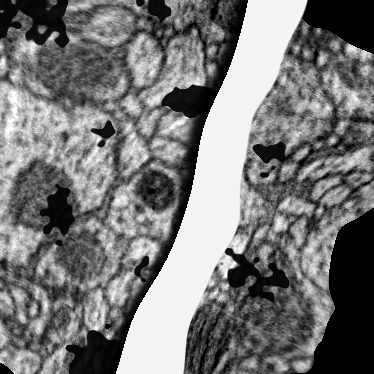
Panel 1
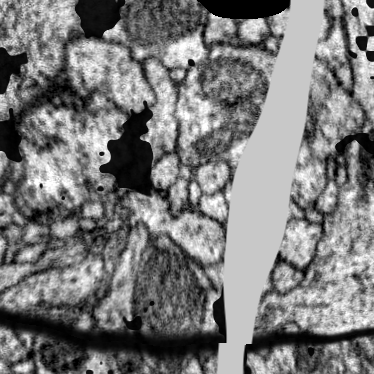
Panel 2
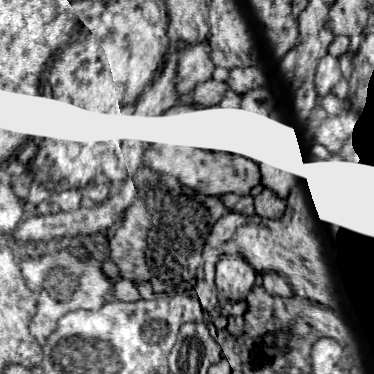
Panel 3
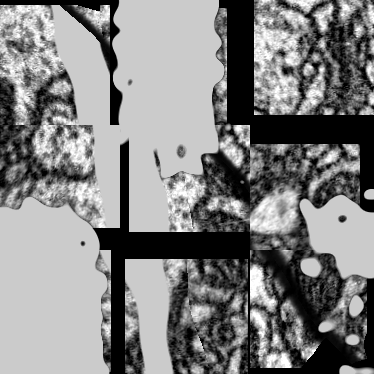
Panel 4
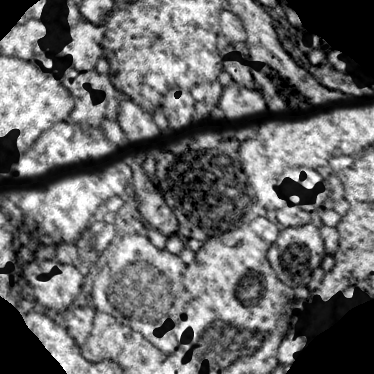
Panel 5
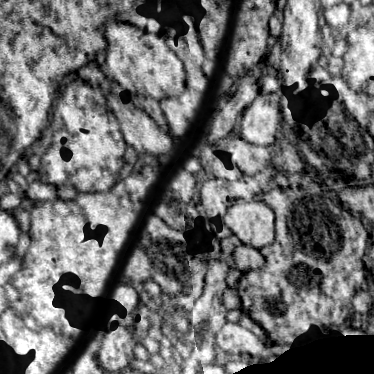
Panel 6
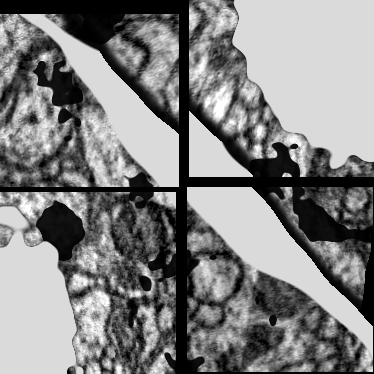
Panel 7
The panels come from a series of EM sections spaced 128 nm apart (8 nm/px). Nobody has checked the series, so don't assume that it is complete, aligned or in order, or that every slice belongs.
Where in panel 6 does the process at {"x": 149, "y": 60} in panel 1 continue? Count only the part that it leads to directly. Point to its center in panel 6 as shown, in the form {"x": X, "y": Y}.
{"x": 140, "y": 132}

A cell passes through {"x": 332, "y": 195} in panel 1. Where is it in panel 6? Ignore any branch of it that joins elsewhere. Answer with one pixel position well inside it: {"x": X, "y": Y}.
{"x": 336, "y": 17}

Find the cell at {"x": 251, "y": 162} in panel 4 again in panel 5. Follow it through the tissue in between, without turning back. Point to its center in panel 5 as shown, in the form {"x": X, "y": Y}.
{"x": 178, "y": 110}

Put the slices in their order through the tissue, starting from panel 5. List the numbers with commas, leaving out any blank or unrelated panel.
5, 3, 2, 7, 6, 4, 1

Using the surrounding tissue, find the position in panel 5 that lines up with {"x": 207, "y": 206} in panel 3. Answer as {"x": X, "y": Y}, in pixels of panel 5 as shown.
{"x": 227, "y": 157}

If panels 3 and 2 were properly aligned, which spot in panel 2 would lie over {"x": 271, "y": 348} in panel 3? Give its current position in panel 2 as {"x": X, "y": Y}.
{"x": 296, "y": 370}

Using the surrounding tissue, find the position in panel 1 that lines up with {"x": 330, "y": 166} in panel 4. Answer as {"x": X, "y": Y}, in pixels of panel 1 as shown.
{"x": 281, "y": 235}

